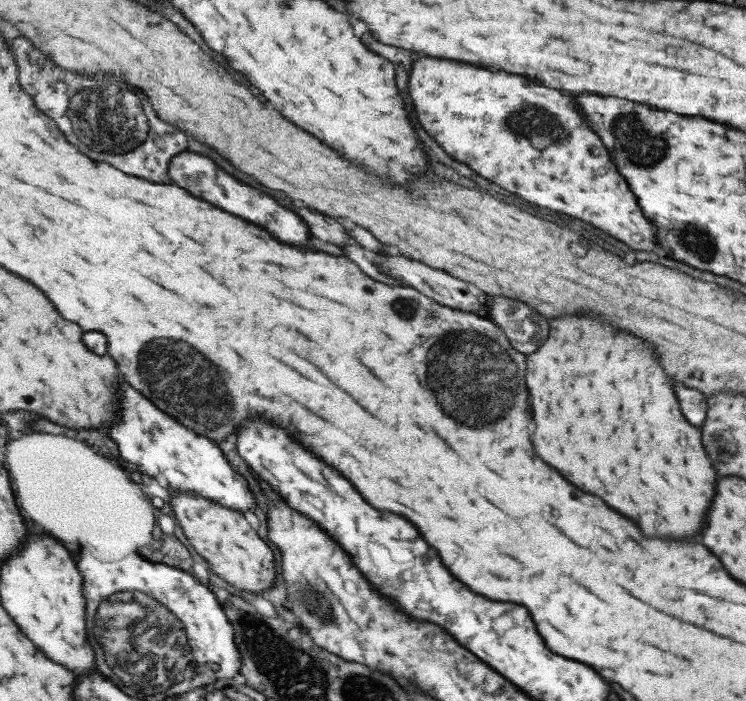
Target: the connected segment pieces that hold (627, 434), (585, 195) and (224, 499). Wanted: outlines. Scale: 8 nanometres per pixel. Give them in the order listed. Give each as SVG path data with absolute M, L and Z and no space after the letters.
M595 316L555 318L551 322L551 336L545 342L545 346L541 346L535 354L527 356L527 386L531 388L531 406L535 408L535 422L537 422L535 448L539 456L543 456L543 460L547 460L547 464L551 464L553 468L559 468L563 476L573 478L571 482L575 486L595 496L601 496L601 500L607 500L607 504L611 504L611 508L615 508L617 512L623 512L623 516L631 516L633 520L639 520L637 524L645 536L673 536L673 538L693 536L703 524L703 512L709 506L713 494L715 470L711 468L711 462L701 446L699 430L689 426L689 422L679 412L679 404L673 393L673 386L676 383L671 377L667 377L667 373L663 371L663 367L657 360L657 353L653 352L653 348L649 348L641 338L635 338L629 332L619 332Z
M419 58L409 77L409 92L413 108L417 110L421 126L459 162L469 164L481 176L497 182L513 194L529 200L531 204L565 212L577 216L585 222L595 224L603 232L615 236L635 250L651 250L655 244L655 228L639 212L633 194L627 190L625 180L615 172L609 154L603 144L591 130L585 116L575 108L571 96L565 96L559 90L535 86L535 80L529 80L519 74L509 72L491 72L467 62L455 60L437 60L437 58Z
M123 380L123 390L119 391L119 404L123 404L123 412L119 412L119 420L115 422L115 428L111 428L109 436L119 444L121 456L135 464L136 472L153 478L161 475L167 480L169 491L193 491L197 495L243 513L255 507L255 496L247 486L247 480L237 472L234 465L229 464L227 456L223 454L218 443L179 423L168 412L159 410L153 402L150 398L145 398L141 392L137 392L129 382Z

